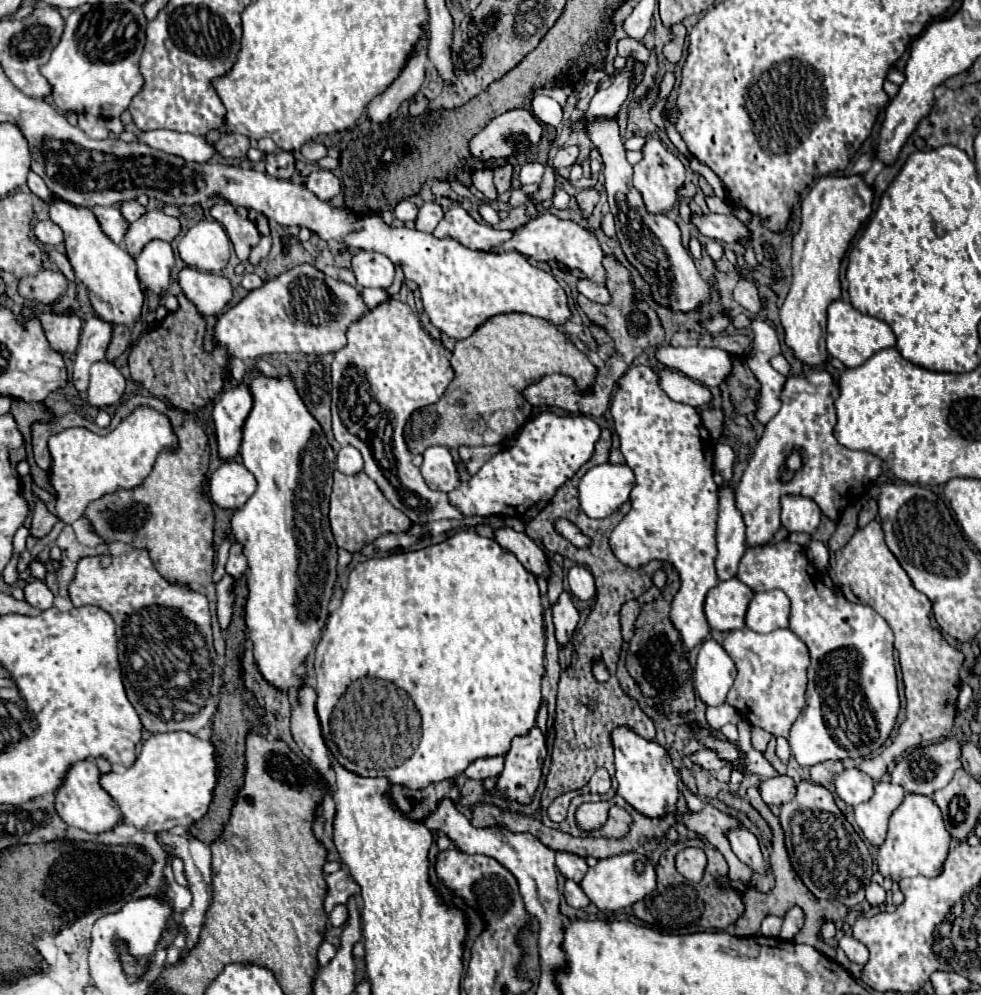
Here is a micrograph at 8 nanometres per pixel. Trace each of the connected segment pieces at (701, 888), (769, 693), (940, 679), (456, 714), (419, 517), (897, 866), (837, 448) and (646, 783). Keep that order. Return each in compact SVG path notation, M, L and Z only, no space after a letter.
M694 839L694 845L702 847L706 851L706 857L708 857L704 879L694 885L692 881L684 879L676 871L674 857L682 849L682 845L674 843L662 853L662 857L656 865L658 885L656 885L654 893L650 893L650 897L646 897L634 905L634 915L638 919L646 921L650 927L656 927L662 933L684 933L688 927L718 927L722 931L730 923L734 923L740 917L740 913L744 911L744 905L742 905L738 891L734 891L734 889L716 891L716 887L714 887L716 873L728 873L728 863L726 863L724 855L716 847L712 847L710 843L706 843L702 839Z
M748 627L730 631L722 643L726 653L732 657L738 675L726 697L744 721L760 727L772 735L788 737L790 725L798 719L804 709L806 691L806 671L810 665L810 653L806 643L790 629L776 629L768 635L756 633Z
M872 521L866 527L860 527L848 545L836 551L836 583L840 589L844 585L852 591L852 601L860 601L876 609L890 629L894 631L894 649L900 657L900 669L906 687L906 719L898 729L898 735L890 747L886 747L880 755L874 758L864 758L858 769L868 773L875 782L881 780L888 765L896 761L906 749L930 745L932 741L946 739L952 733L954 711L956 711L956 697L960 689L958 669L964 661L962 653L950 647L940 631L930 627L930 611L932 603L926 595L914 589L910 577L900 567L898 559L892 555L884 541L882 527Z
M458 531L456 535L448 537L442 543L428 545L418 551L402 551L388 557L368 559L364 563L358 563L352 569L348 587L342 597L342 605L330 615L326 631L314 651L312 683L318 693L316 711L318 711L318 717L322 717L322 721L326 717L326 711L330 713L332 737L340 747L340 751L358 765L356 771L362 777L386 775L392 785L422 789L430 783L464 773L464 769L476 759L506 755L512 737L526 735L536 725L536 713L542 703L540 683L546 673L544 645L546 645L544 615L542 615L542 599L540 599L536 577L530 571L526 571L524 565L514 555L504 553L494 539L482 537L476 531Z
M388 299L376 309L368 311L348 329L348 345L342 347L332 361L332 429L340 445L356 447L364 457L364 473L370 475L382 489L386 499L406 513L412 523L416 521L440 521L440 519L464 519L458 507L450 505L448 493L432 491L420 469L414 467L406 449L402 431L412 411L438 403L446 393L454 373L448 363L446 349L434 341L422 327L418 315L402 301Z
M906 793L902 805L892 813L888 825L888 837L878 849L878 871L892 881L902 877L936 877L944 865L950 847L950 833L946 833L946 825L942 821L942 813L938 805L934 805L932 797L922 797L918 793Z
M810 369L804 375L788 377L784 383L780 401L780 411L766 423L764 435L758 441L752 459L736 487L736 507L742 511L744 523L746 523L746 543L750 547L766 545L774 533L780 529L780 499L784 495L800 495L810 497L822 511L824 517L828 517L832 523L840 521L842 511L852 505L854 501L862 499L876 483L876 479L882 475L884 461L880 457L874 457L866 451L852 451L842 445L838 445L834 437L834 425L836 425L836 413L834 413L834 401L838 399L838 385L834 383L834 377L824 369Z
M630 727L614 729L612 745L616 755L616 781L618 793L640 813L648 817L662 817L668 811L674 811L678 801L678 773L666 753L666 749L656 743L640 737Z

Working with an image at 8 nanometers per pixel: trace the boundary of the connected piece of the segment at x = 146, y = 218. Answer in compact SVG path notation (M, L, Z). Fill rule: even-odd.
M150 209L138 221L130 223L130 229L126 233L126 249L130 251L130 255L138 255L142 247L152 239L170 243L174 237L178 237L180 229L182 223L178 217L170 217L160 209Z

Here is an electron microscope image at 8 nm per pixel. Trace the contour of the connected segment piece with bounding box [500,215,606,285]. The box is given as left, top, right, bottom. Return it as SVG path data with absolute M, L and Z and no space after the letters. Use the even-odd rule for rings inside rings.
M538 215L536 219L528 221L524 225L522 231L516 233L514 239L506 241L502 247L502 251L518 251L528 259L534 261L558 261L562 265L566 265L568 269L580 269L590 281L594 281L596 285L604 285L606 283L606 271L602 265L604 253L602 247L596 239L596 233L592 227L582 227L572 219L560 219L556 215Z

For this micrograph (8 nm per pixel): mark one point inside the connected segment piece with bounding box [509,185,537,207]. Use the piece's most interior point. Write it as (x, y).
(518, 197)

